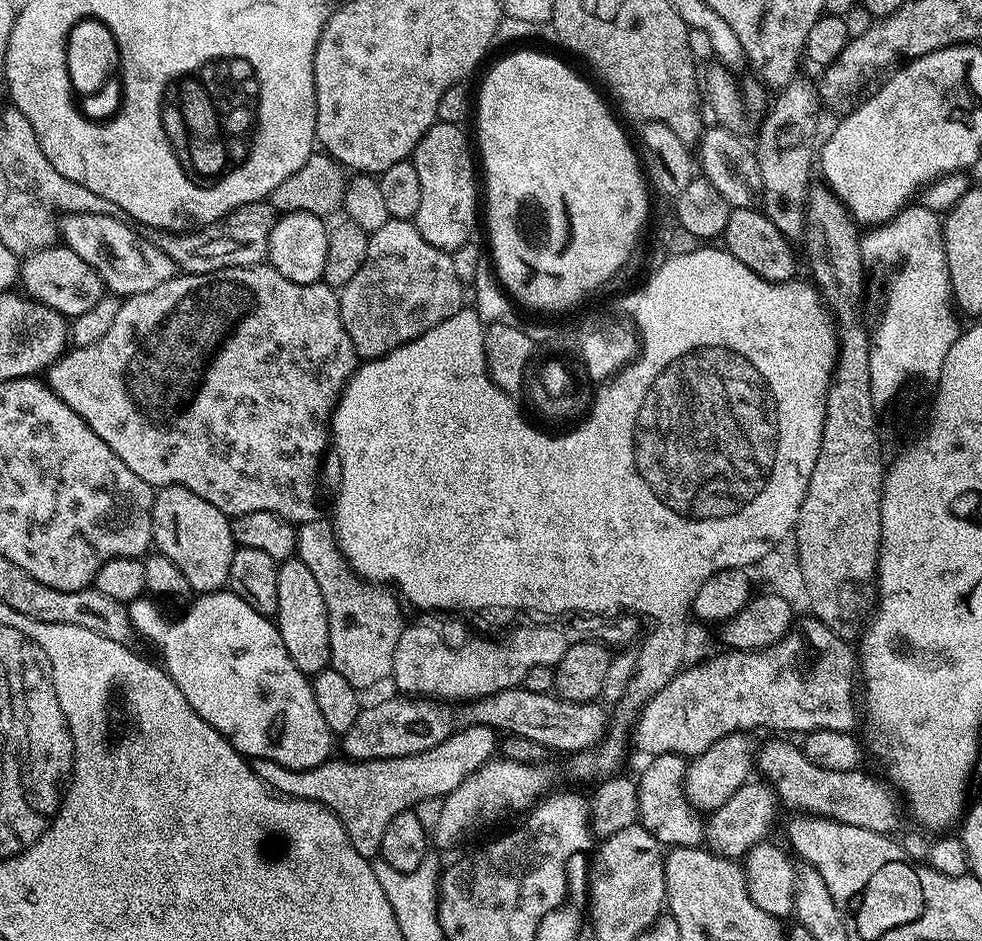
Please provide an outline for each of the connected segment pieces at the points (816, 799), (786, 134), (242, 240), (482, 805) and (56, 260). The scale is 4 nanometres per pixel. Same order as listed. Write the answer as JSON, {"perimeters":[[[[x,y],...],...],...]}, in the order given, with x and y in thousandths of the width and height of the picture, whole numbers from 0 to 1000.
{"perimeters":[[[[790,784],[794,786],[782,786],[779,789],[778,792],[773,792],[772,798],[769,800],[768,803],[768,812],[769,815],[772,817],[772,820],[775,820],[777,828],[781,830],[781,832],[785,833],[791,847],[793,853],[795,855],[798,854],[802,859],[811,859],[807,861],[814,861],[816,864],[819,865],[826,865],[829,867],[840,867],[841,869],[845,869],[846,871],[852,871],[853,874],[857,874],[858,876],[865,876],[866,878],[874,878],[878,882],[890,882],[891,884],[898,884],[901,886],[908,886],[911,885],[911,880],[916,876],[916,859],[919,861],[919,850],[918,847],[914,845],[913,838],[909,836],[907,832],[903,828],[897,827],[895,829],[892,825],[883,825],[880,821],[880,818],[873,818],[870,820],[858,820],[857,818],[845,818],[844,816],[838,816],[837,814],[833,814],[827,808],[824,808],[822,803],[819,802],[818,798],[814,794],[811,795],[809,792],[805,791],[805,785],[802,784]]],[[[819,79],[812,80],[799,94],[793,97],[794,102],[790,112],[778,123],[774,132],[774,141],[768,148],[768,160],[772,168],[772,181],[776,181],[776,202],[774,203],[773,220],[796,244],[801,255],[811,257],[819,250],[821,232],[821,219],[823,218],[823,202],[828,194],[829,188],[829,163],[833,157],[833,145],[831,149],[831,118],[837,115],[831,100],[831,90],[825,84],[822,85]]],[[[266,215],[242,219],[225,234],[211,238],[209,242],[201,242],[195,247],[180,247],[178,249],[163,249],[158,252],[158,259],[176,276],[178,284],[187,291],[210,291],[221,289],[227,285],[254,285],[256,281],[268,281],[273,274],[273,258],[277,252],[277,244],[281,240],[283,226],[276,216]]],[[[516,806],[497,809],[451,847],[449,868],[440,884],[441,898],[456,901],[460,894],[487,876],[501,874],[506,867],[517,863],[537,862],[559,841],[559,833],[560,823],[553,813],[527,811]]],[[[66,261],[40,264],[23,273],[18,285],[18,302],[23,313],[51,325],[51,329],[59,329],[67,338],[88,334],[108,313],[105,296],[96,284]]]]}

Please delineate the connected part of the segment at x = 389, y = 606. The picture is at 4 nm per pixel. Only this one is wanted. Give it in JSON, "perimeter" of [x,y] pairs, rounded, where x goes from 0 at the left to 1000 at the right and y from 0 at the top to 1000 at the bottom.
{"perimeter":[[[327,550],[320,555],[312,555],[311,557],[304,558],[301,562],[301,591],[308,597],[312,597],[312,603],[316,605],[316,610],[320,610],[320,614],[324,618],[324,627],[328,627],[328,635],[332,640],[332,652],[334,654],[334,660],[336,661],[336,695],[338,696],[337,710],[343,713],[344,716],[348,716],[352,721],[353,725],[360,732],[368,731],[383,731],[386,728],[386,723],[394,724],[399,716],[399,705],[401,704],[401,691],[405,687],[405,678],[407,677],[407,668],[409,666],[409,658],[407,659],[407,642],[408,639],[404,637],[398,628],[394,629],[394,624],[384,623],[382,620],[368,616],[354,598],[350,596],[350,590],[344,584],[342,579],[342,571],[338,567],[337,556],[333,552]]]}

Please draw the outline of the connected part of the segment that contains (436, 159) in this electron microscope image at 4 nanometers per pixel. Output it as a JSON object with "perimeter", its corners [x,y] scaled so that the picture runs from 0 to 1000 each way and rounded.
{"perimeter":[[[445,130],[440,133],[438,138],[434,138],[434,142],[428,148],[426,155],[422,158],[418,167],[422,181],[426,181],[426,189],[430,197],[430,215],[426,215],[426,227],[422,231],[424,243],[430,249],[430,253],[434,253],[434,257],[438,257],[438,261],[446,261],[451,268],[457,270],[459,270],[466,261],[476,259],[482,254],[481,241],[485,238],[485,196],[487,200],[487,183],[486,180],[485,183],[481,180],[481,170],[483,174],[483,162],[482,158],[481,162],[477,158],[477,149],[473,146],[473,138],[474,137],[466,132],[449,132]]]}

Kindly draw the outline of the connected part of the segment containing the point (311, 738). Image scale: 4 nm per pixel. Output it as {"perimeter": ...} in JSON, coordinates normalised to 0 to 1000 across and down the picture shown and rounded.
{"perimeter":[[[234,627],[201,632],[193,645],[188,649],[192,650],[184,659],[177,660],[176,663],[154,640],[156,641],[154,637],[144,635],[135,638],[133,642],[129,643],[130,656],[134,662],[135,673],[143,675],[144,672],[163,692],[164,699],[162,698],[162,700],[165,702],[167,713],[170,714],[171,719],[181,729],[181,733],[185,733],[189,746],[193,746],[197,755],[211,769],[218,772],[218,776],[222,776],[222,780],[226,784],[234,787],[245,803],[256,806],[257,808],[271,806],[275,810],[283,810],[283,814],[291,814],[295,818],[312,818],[313,816],[329,812],[331,808],[339,802],[338,787],[340,787],[340,781],[337,774],[332,769],[331,764],[328,763],[327,756],[324,755],[324,747],[321,745],[320,733],[318,732],[315,719],[305,714],[303,708],[299,708],[295,695],[291,695],[291,687],[287,682],[287,674],[281,668],[280,662],[274,656],[263,652],[263,648],[255,648],[255,644],[251,644],[251,640],[246,640],[246,635],[242,635]]]}

